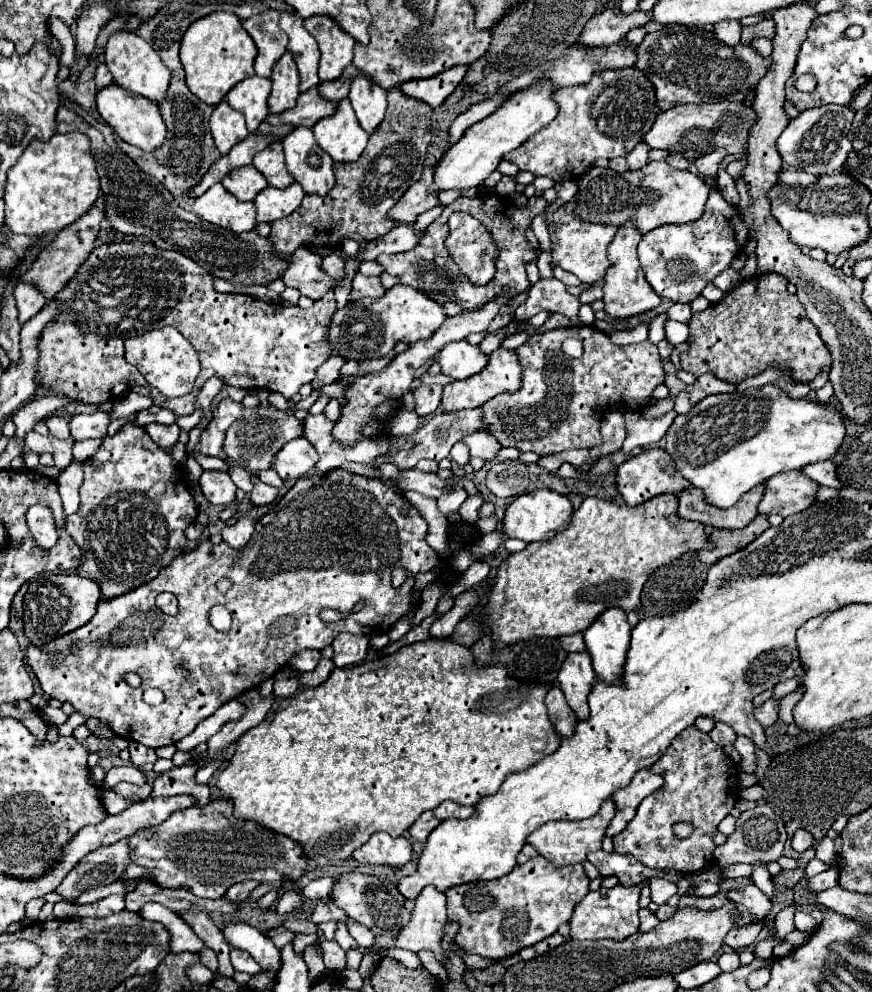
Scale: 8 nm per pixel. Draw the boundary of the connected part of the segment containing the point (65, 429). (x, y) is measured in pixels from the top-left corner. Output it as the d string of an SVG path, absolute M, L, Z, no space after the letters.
M54 416L46 421L50 434L54 437L65 439L70 436L69 422L71 421L71 416L60 417Z

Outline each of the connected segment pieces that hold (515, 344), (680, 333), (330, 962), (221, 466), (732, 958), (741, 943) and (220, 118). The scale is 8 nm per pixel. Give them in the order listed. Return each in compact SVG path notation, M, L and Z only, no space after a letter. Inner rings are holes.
M523 331L517 333L515 335L509 336L501 343L502 347L506 347L506 349L516 350L519 346L521 346L530 336L529 333Z
M667 321L665 325L665 335L673 345L683 343L689 337L689 327L685 323L677 323L677 321Z
M323 941L323 963L329 971L339 973L345 969L345 951L339 947L337 941Z
M197 443L193 454L196 462L202 467L203 470L229 470L229 465L226 464L225 461L216 457L206 457L200 453L199 449L199 443Z
M735 951L733 953L725 953L725 955L721 955L717 959L717 963L721 965L721 971L733 971L735 967L739 967L739 957L737 957Z
M749 923L749 925L743 925L743 927L737 927L737 929L731 929L727 935L725 935L725 945L729 945L731 949L739 951L739 949L745 949L745 947L751 947L755 941L757 941L757 935L761 933L761 927L759 923Z
M225 101L215 107L209 125L215 139L215 147L221 155L227 155L233 145L237 145L249 135L243 115L239 111L233 111Z

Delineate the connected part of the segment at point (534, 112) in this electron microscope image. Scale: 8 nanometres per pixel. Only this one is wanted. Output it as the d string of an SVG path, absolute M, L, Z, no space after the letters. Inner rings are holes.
M545 81L539 85L531 85L527 91L511 95L503 103L503 107L499 107L493 115L469 127L469 131L455 145L451 145L435 165L431 191L441 193L449 189L465 191L469 187L479 187L481 181L487 179L497 169L501 157L505 157L509 151L519 147L523 141L527 141L541 127L555 119L557 103L553 101L553 95L555 95L553 87Z

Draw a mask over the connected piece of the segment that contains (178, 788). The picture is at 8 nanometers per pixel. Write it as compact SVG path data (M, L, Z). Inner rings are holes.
M195 763L173 767L171 771L161 773L155 779L155 789L151 797L163 797L163 795L193 795L197 801L197 807L205 807L209 803L209 787L195 783L195 773L199 767Z

